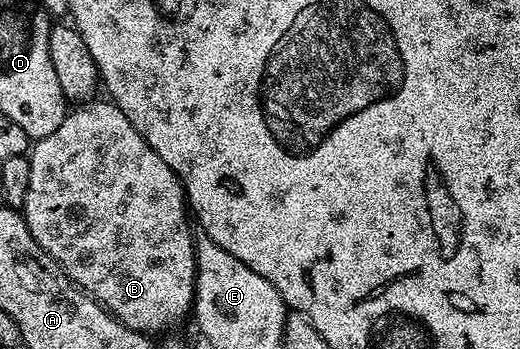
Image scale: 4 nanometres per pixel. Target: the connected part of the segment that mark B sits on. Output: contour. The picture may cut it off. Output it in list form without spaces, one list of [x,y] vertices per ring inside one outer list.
[[[91,101],[86,105],[76,106],[74,110],[64,117],[61,125],[57,125],[57,129],[53,129],[53,133],[49,133],[49,137],[38,140],[32,146],[29,152],[31,161],[29,193],[23,202],[21,214],[26,219],[37,245],[41,245],[41,249],[45,249],[45,253],[49,253],[49,257],[53,257],[53,261],[59,263],[60,269],[86,295],[93,296],[108,313],[114,315],[116,319],[121,320],[123,324],[134,331],[144,333],[167,331],[170,327],[177,326],[186,315],[188,318],[192,314],[195,305],[196,236],[191,235],[193,223],[189,218],[187,196],[184,195],[183,185],[173,173],[173,169],[169,169],[169,165],[165,165],[165,161],[161,161],[161,157],[157,157],[157,153],[145,141],[145,137],[141,133],[137,133],[137,129],[129,121],[129,117],[125,117],[125,113],[121,113],[121,109],[110,101],[99,102]]]

